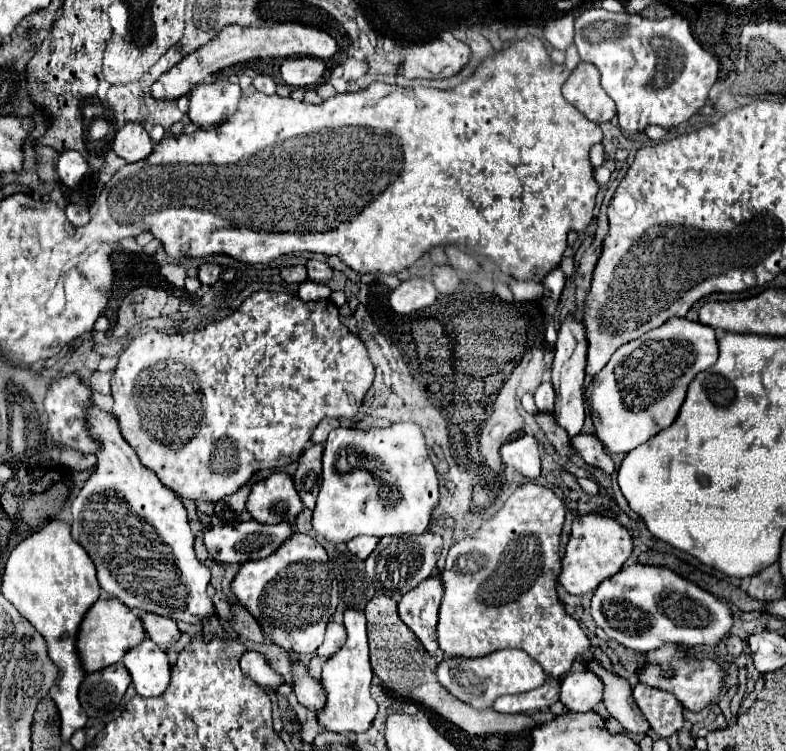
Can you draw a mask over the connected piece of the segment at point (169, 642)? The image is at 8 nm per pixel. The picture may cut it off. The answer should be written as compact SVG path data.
M148 613L148 615L142 615L142 623L146 627L148 637L160 649L168 649L168 647L172 647L180 639L180 629L178 629L176 621L168 619L168 617L160 617L160 615Z

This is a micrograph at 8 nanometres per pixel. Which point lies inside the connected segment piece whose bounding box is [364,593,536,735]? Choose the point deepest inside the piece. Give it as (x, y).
(398, 658)

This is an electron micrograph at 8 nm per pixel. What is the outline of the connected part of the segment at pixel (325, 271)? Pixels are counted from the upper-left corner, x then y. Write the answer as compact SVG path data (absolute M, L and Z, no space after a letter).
M310 259L310 261L306 263L306 269L308 269L308 279L310 279L310 281L324 283L324 281L332 279L332 269L330 269L324 261Z

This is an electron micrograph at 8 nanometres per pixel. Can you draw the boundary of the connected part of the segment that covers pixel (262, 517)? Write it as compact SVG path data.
M276 471L270 477L256 481L250 489L246 507L258 523L292 521L304 509L292 477L284 471Z

